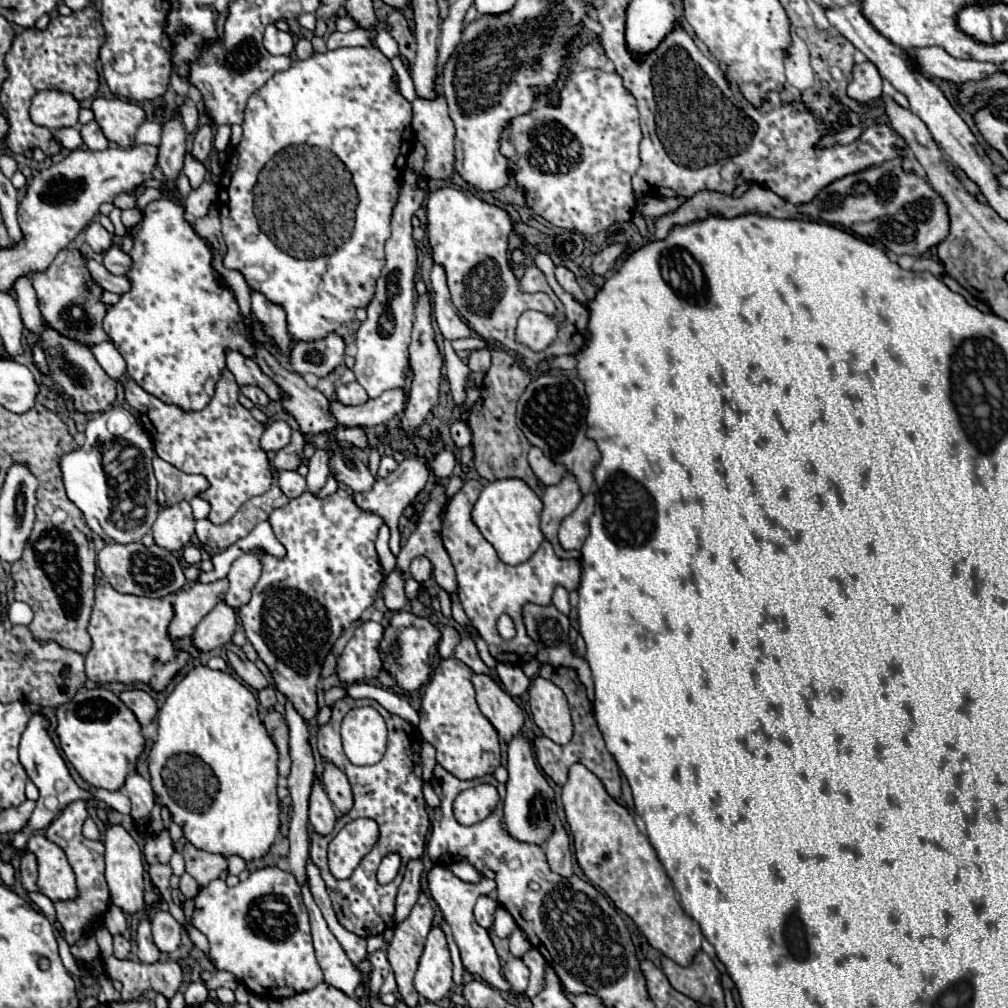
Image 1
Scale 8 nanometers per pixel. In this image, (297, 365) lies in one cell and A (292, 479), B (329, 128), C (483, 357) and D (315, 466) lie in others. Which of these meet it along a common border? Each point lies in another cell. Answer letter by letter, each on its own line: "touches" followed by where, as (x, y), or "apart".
A: apart
B: touches (315, 339)
C: apart
D: apart

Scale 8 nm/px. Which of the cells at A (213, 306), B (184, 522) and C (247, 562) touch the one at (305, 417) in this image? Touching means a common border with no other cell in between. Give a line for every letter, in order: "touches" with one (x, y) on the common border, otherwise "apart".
A: touches (267, 348)
B: apart
C: apart

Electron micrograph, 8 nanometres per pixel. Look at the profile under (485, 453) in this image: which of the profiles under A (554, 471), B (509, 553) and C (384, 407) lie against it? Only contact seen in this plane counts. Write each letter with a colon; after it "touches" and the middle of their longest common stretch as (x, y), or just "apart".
A: touches (531, 467)
B: touches (513, 477)
C: apart

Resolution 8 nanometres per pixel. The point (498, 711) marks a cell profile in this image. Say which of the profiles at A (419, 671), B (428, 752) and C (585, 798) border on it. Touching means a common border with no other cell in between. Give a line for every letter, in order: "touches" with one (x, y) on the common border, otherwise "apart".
A: apart
B: apart
C: apart

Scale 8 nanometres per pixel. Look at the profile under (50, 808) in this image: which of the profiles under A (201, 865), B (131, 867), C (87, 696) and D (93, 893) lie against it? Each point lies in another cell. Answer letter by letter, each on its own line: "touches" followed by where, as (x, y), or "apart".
A: apart
B: apart
C: touches (65, 759)
D: touches (61, 811)

